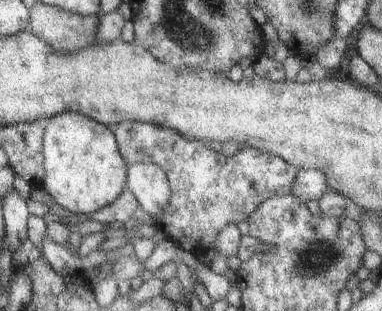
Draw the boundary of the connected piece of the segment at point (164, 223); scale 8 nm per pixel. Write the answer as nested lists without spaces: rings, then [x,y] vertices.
[[[119,121],[111,127],[119,154],[126,164],[151,163],[163,170],[169,184],[170,193],[167,206],[159,214],[151,215],[151,225],[161,230],[177,247],[185,251],[187,258],[201,259],[210,262],[207,254],[211,254],[215,236],[227,224],[239,224],[249,217],[249,214],[269,197],[289,194],[291,182],[298,172],[298,168],[287,164],[278,156],[264,153],[255,147],[241,146],[232,156],[225,157],[215,152],[211,147],[205,147],[202,140],[191,140],[175,130],[147,124],[146,122]]]

